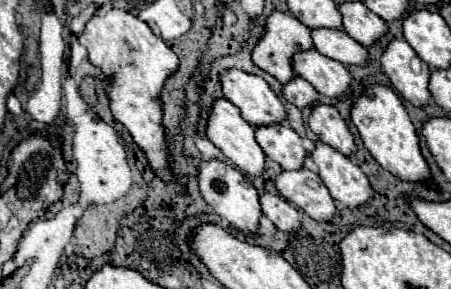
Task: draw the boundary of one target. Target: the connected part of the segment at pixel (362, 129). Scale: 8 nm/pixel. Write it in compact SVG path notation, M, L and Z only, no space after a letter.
M372 85L368 87L352 105L352 123L358 129L358 135L370 155L380 163L382 169L390 171L392 175L406 179L406 181L430 181L428 165L420 153L420 143L416 129L400 103L398 95L386 85Z

